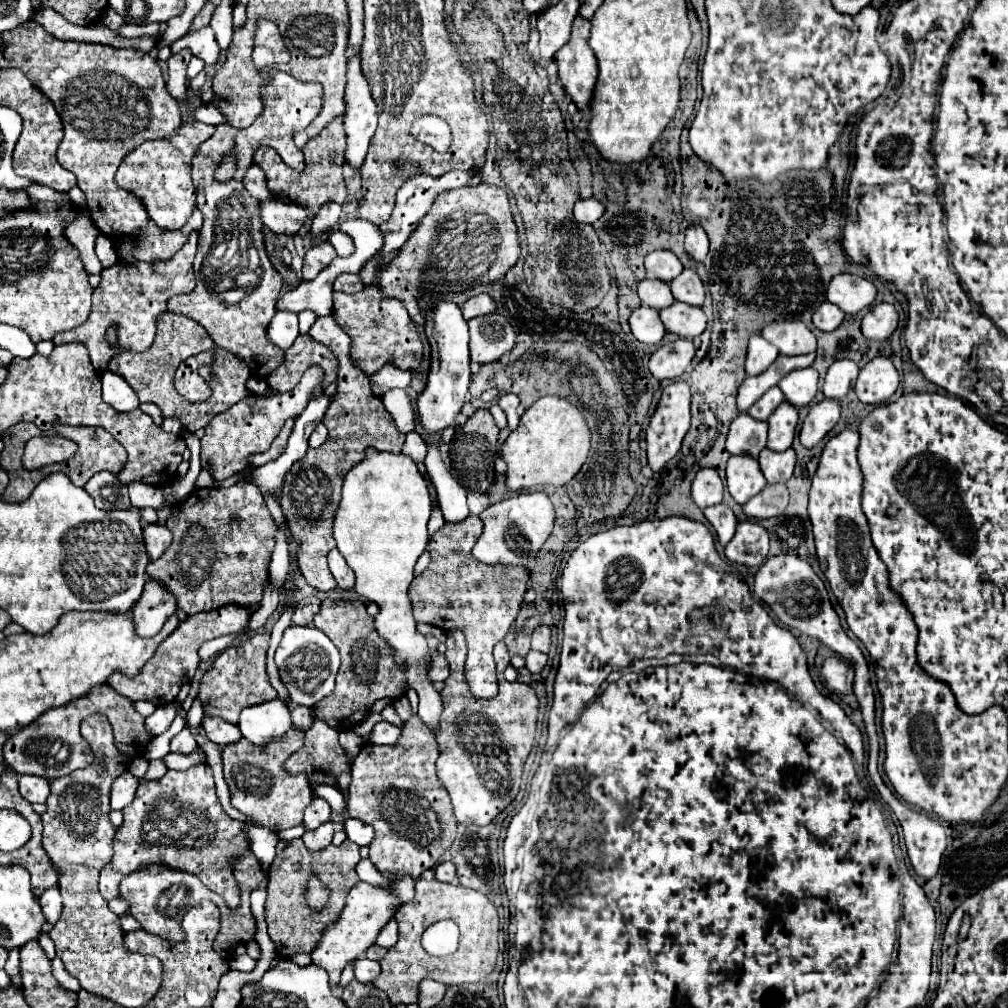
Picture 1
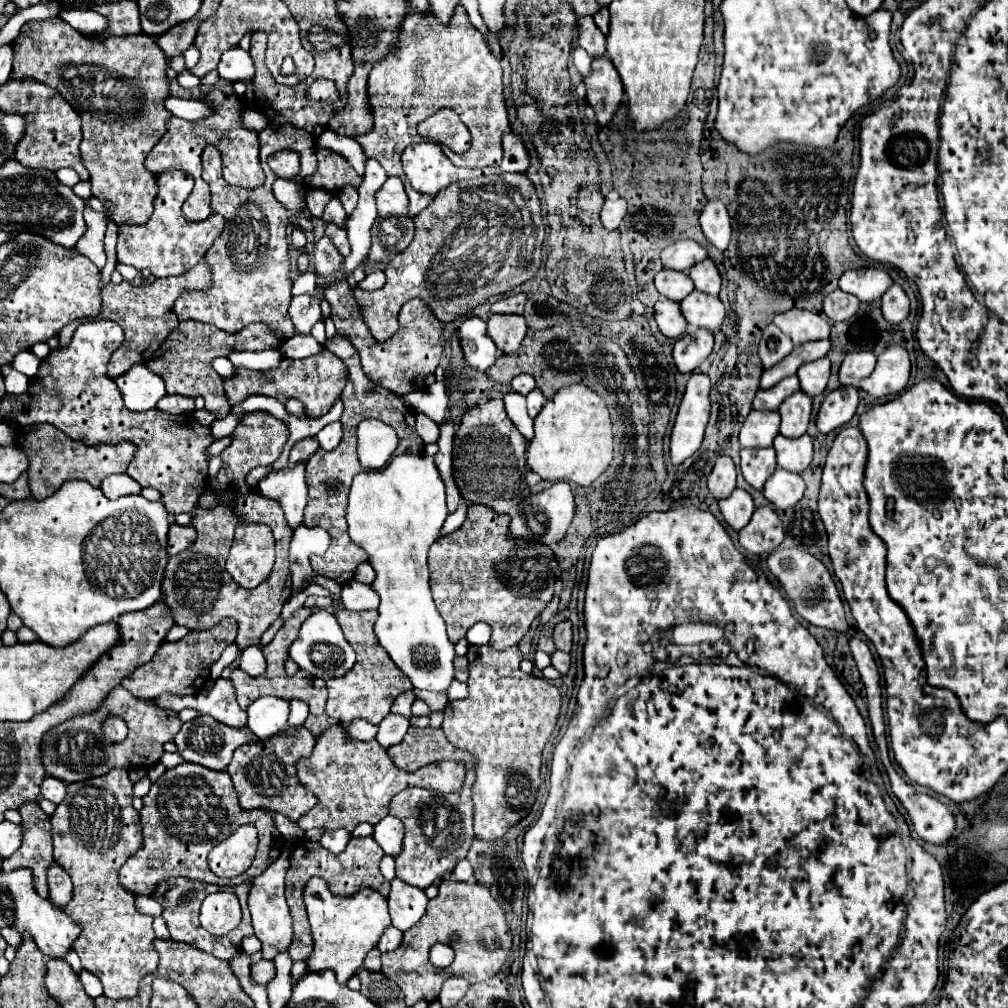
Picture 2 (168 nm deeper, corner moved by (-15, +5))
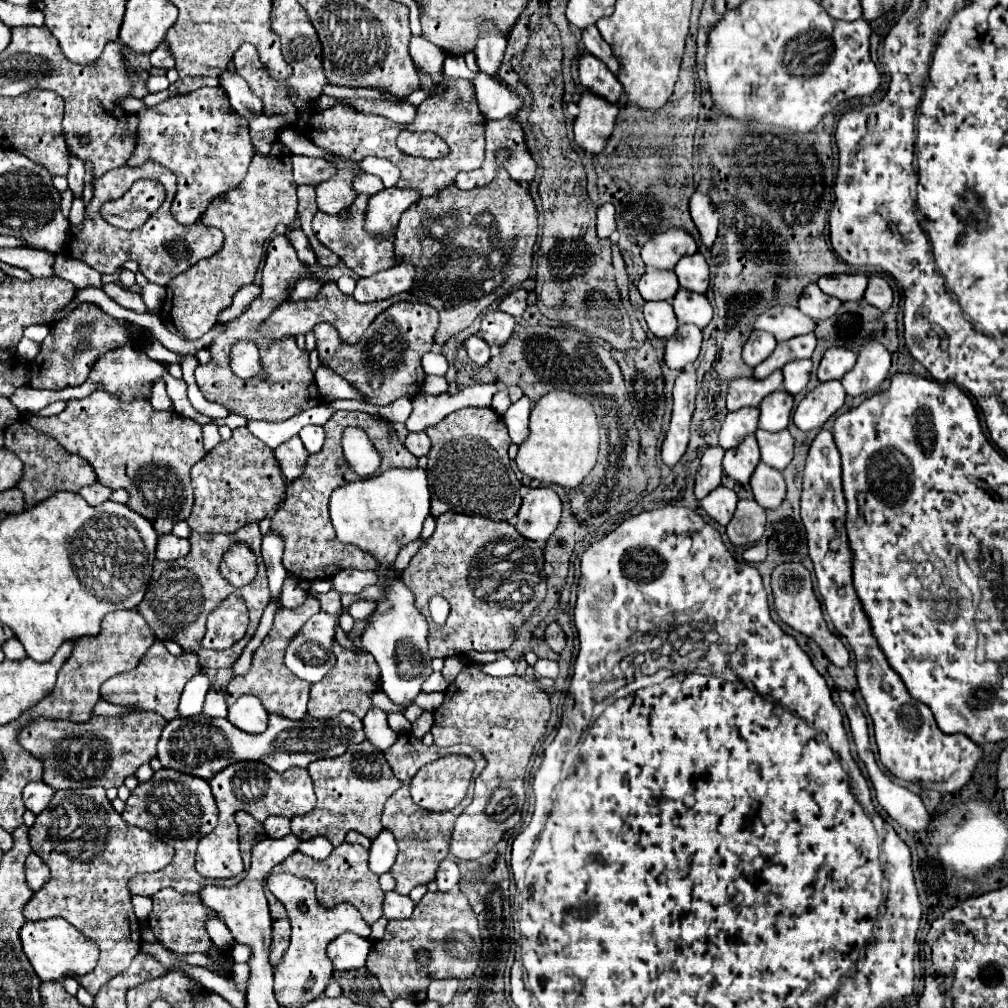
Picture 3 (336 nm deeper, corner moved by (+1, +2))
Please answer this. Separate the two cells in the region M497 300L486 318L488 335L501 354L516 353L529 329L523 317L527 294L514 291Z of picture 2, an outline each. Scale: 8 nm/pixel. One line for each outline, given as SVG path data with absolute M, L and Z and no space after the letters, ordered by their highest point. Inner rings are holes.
M514 291L513 294L501 296L490 309L491 314L523 314L527 294Z
M490 314L486 322L490 339L505 355L516 353L529 329L523 314Z

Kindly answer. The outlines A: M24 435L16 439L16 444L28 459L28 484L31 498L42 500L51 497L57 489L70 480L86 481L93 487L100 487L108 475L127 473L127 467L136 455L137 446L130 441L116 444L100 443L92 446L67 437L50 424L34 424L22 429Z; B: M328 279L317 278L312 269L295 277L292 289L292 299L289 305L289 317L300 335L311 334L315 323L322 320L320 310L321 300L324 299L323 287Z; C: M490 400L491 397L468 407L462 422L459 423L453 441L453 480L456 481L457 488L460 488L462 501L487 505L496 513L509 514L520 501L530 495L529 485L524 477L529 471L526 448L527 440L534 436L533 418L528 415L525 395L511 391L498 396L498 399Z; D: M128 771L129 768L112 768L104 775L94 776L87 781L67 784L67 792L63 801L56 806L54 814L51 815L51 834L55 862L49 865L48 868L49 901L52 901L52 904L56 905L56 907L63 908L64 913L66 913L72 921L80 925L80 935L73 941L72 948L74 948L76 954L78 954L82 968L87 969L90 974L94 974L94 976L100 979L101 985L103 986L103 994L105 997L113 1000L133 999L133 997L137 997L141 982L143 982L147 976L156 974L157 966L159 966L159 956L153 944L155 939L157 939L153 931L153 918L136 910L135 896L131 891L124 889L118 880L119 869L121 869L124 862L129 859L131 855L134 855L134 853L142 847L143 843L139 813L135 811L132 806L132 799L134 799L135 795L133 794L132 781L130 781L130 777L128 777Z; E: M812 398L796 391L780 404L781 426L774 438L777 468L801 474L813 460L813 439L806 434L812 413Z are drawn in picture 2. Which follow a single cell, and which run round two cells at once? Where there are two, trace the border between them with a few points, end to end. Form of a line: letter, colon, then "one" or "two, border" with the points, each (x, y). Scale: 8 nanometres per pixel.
A: one
B: two, border (316, 277), (314, 292), (311, 295), (304, 293), (292, 297)
C: two, border (502, 396), (507, 417), (526, 440)
D: two, border (55, 862), (71, 878), (73, 887), (71, 898), (62, 907)
E: two, border (805, 434), (795, 438), (789, 438), (782, 434), (779, 435)

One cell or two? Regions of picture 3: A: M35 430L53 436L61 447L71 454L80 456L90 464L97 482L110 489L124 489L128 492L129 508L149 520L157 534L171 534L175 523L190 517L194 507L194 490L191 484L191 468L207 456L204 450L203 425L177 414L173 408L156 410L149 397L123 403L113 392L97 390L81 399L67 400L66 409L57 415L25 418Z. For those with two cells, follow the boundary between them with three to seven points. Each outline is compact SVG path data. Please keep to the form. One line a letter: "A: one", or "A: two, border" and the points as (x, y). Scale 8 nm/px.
A: one

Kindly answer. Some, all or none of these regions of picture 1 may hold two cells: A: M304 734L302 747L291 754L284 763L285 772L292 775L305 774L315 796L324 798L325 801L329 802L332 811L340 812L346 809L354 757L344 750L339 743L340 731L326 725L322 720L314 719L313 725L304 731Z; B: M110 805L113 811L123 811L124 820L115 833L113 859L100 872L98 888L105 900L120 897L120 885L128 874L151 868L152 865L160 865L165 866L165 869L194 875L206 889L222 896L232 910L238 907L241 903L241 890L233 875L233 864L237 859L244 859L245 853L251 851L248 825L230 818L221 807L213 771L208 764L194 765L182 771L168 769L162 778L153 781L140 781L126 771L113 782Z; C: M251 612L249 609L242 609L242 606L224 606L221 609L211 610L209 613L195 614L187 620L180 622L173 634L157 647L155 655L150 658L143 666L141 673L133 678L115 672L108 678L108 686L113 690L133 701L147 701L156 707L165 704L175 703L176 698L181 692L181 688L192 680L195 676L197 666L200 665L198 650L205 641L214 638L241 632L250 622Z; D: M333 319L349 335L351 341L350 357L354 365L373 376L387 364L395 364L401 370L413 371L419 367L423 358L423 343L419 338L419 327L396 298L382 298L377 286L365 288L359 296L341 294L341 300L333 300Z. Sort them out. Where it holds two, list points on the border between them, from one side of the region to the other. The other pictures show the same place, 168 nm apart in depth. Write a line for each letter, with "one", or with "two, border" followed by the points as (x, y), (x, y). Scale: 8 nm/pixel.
A: two, border (313, 789), (320, 784), (330, 785), (345, 799)
B: two, border (140, 781), (136, 787), (134, 797), (123, 810)
C: one
D: one

